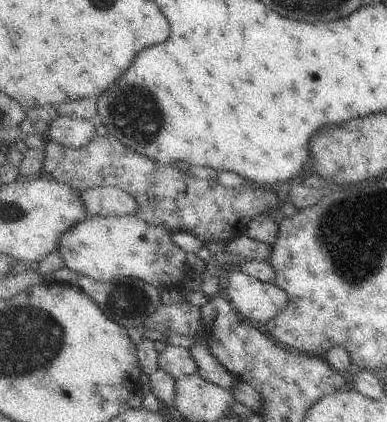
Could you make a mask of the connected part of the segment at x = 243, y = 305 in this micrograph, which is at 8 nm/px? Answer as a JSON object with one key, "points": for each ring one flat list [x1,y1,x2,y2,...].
{"points":[[241,269,233,271,228,291,223,295,242,313,244,319,265,326,282,315,293,298,277,282,265,282]]}

